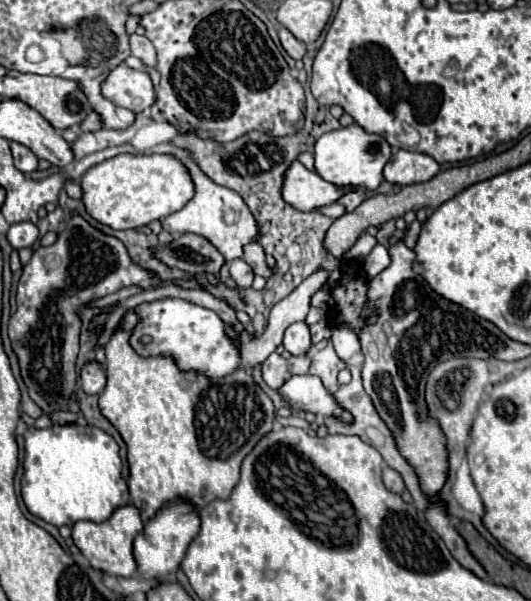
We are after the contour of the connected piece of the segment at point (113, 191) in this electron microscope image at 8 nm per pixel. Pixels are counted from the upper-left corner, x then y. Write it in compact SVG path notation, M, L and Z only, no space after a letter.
M119 155L107 159L83 177L83 203L87 213L113 229L135 229L183 209L193 195L195 183L187 167L173 155Z

